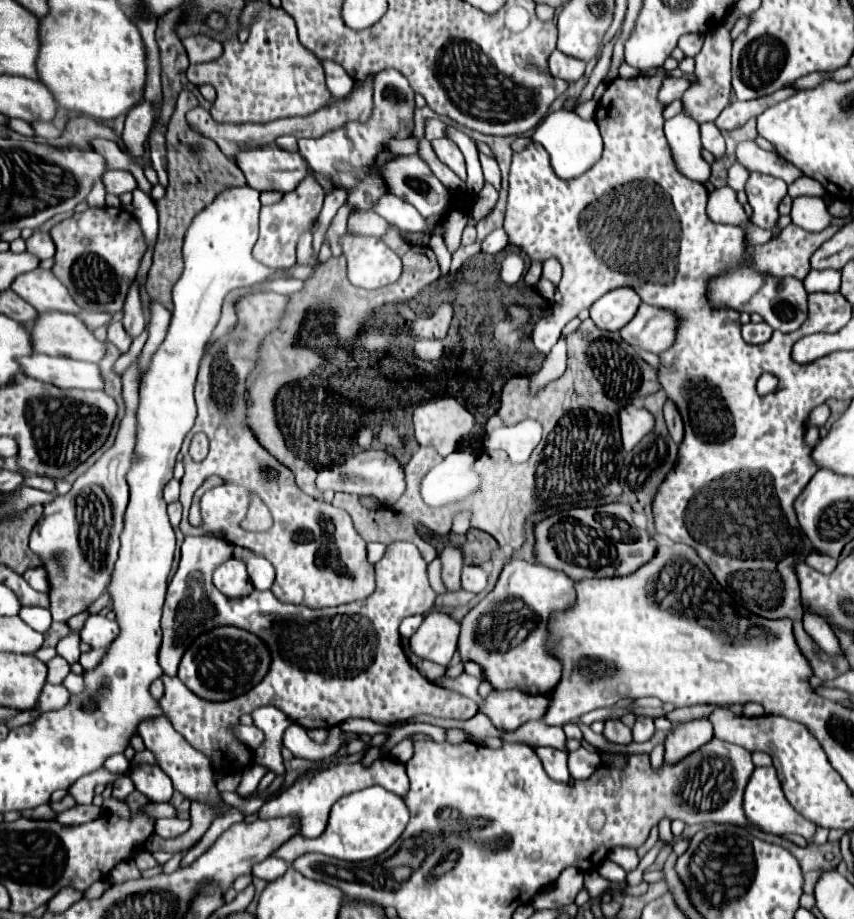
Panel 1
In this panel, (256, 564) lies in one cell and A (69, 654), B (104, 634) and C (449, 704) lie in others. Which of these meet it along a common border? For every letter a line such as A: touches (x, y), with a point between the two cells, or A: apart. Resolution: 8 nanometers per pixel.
A: apart
B: apart
C: touches (262, 590)

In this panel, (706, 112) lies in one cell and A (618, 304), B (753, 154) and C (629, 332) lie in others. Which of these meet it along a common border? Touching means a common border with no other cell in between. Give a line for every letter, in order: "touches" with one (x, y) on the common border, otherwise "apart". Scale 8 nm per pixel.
A: apart
B: apart
C: apart

